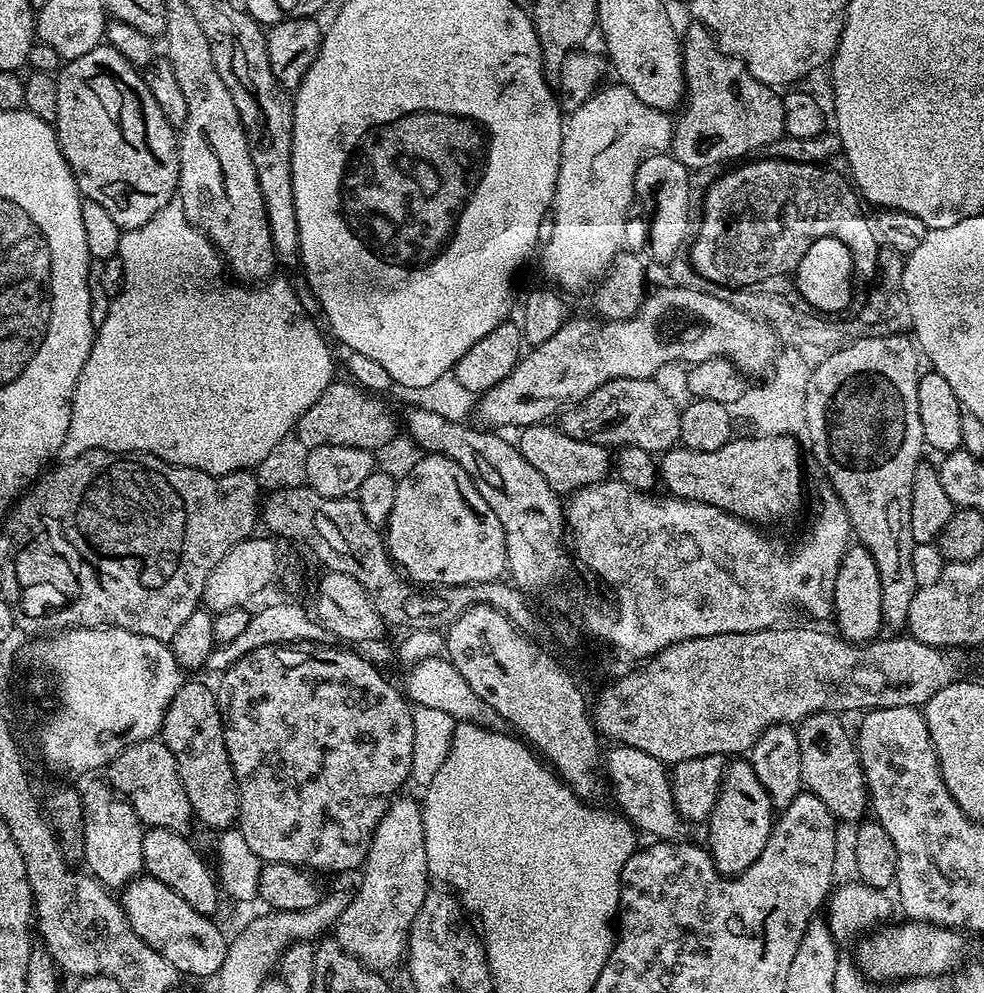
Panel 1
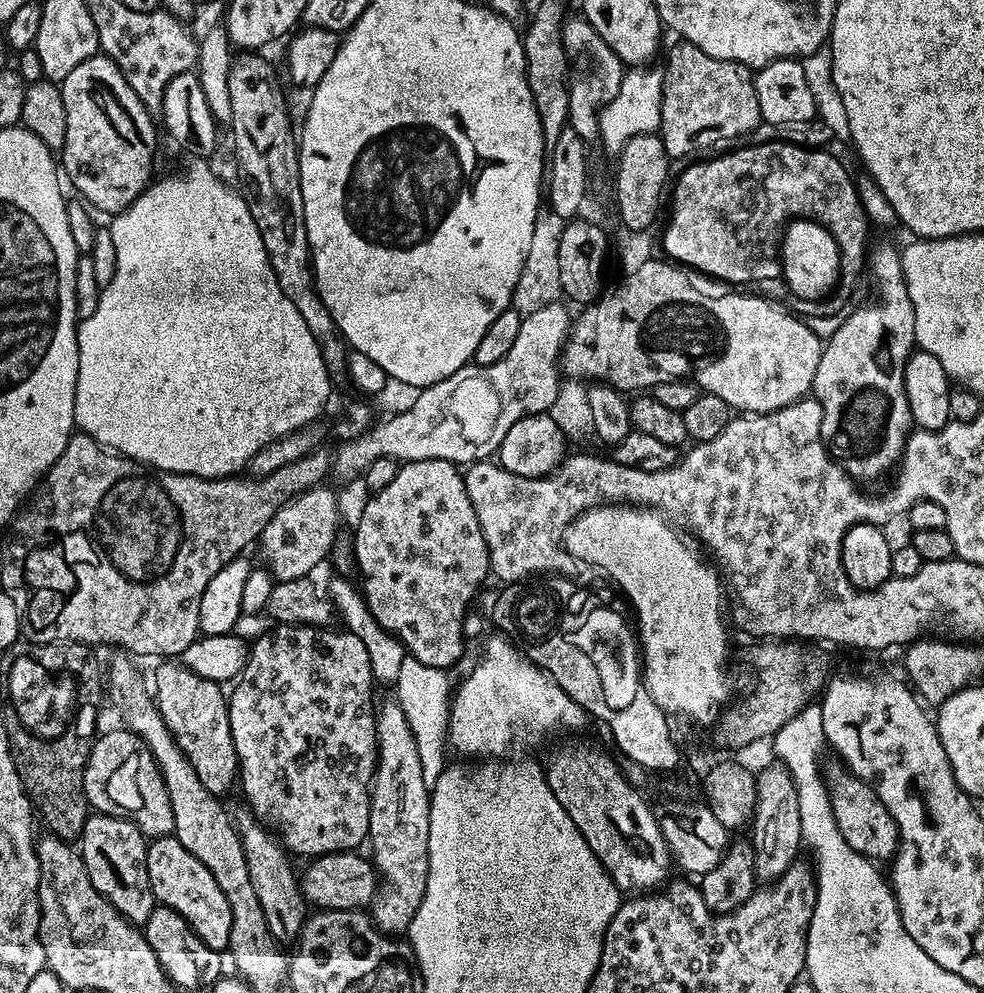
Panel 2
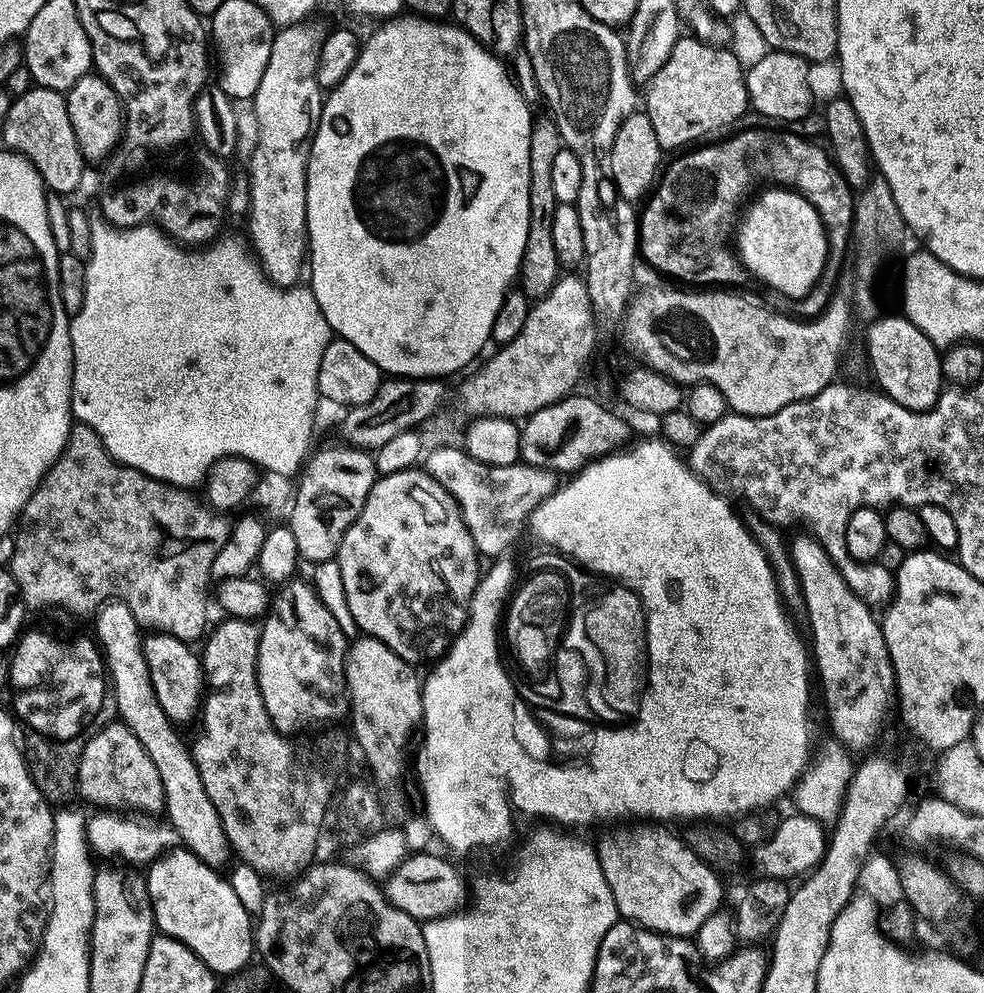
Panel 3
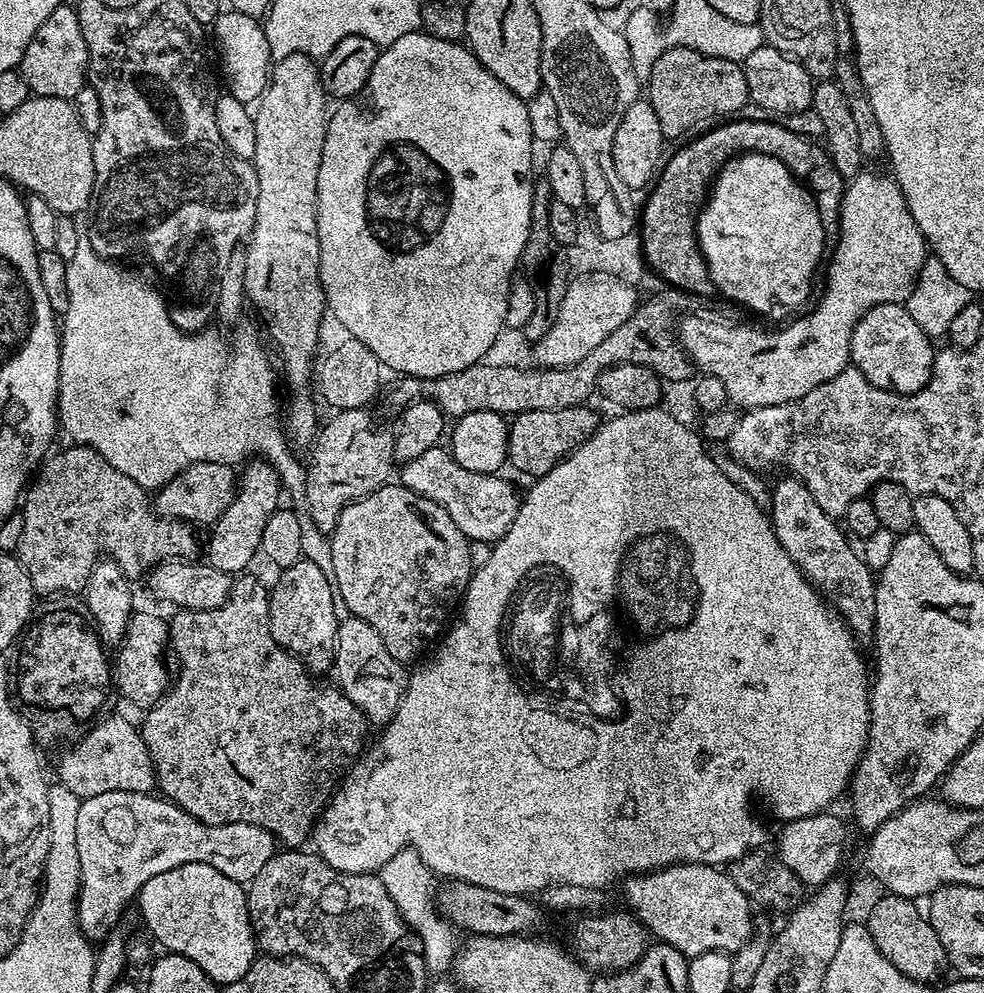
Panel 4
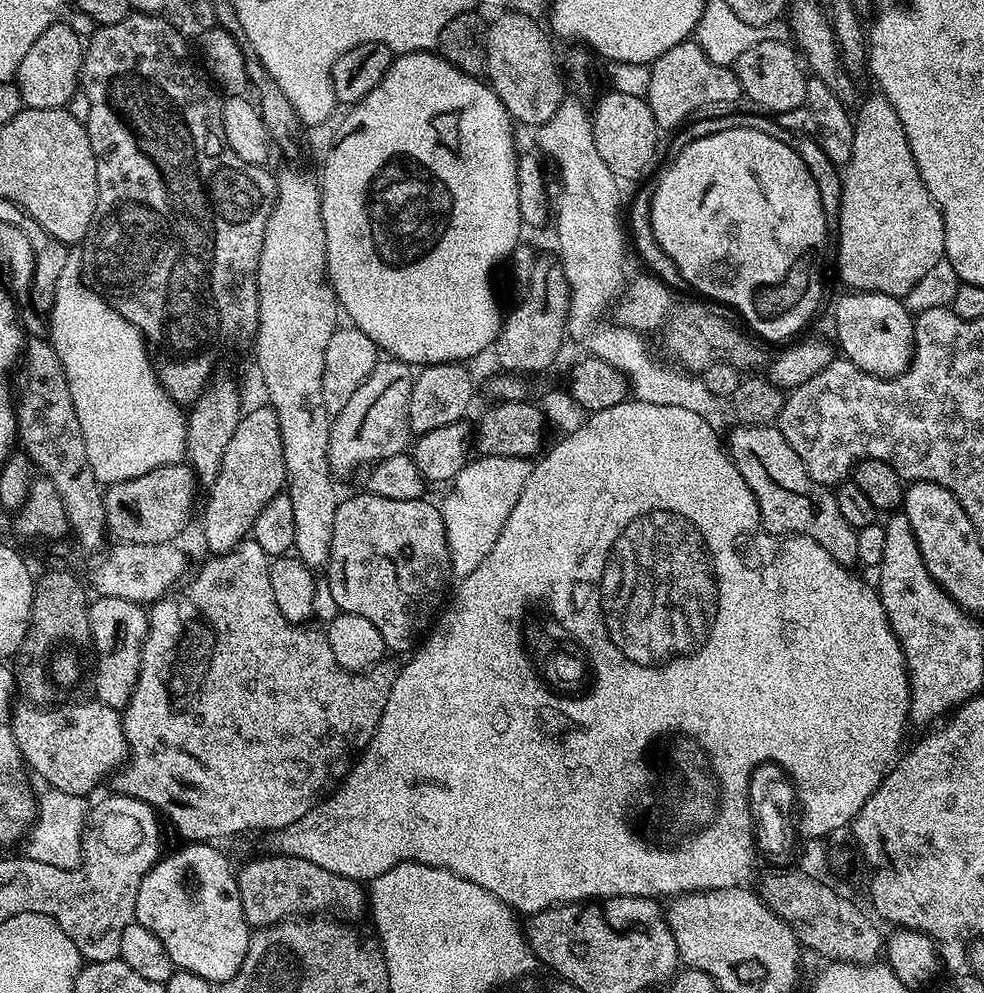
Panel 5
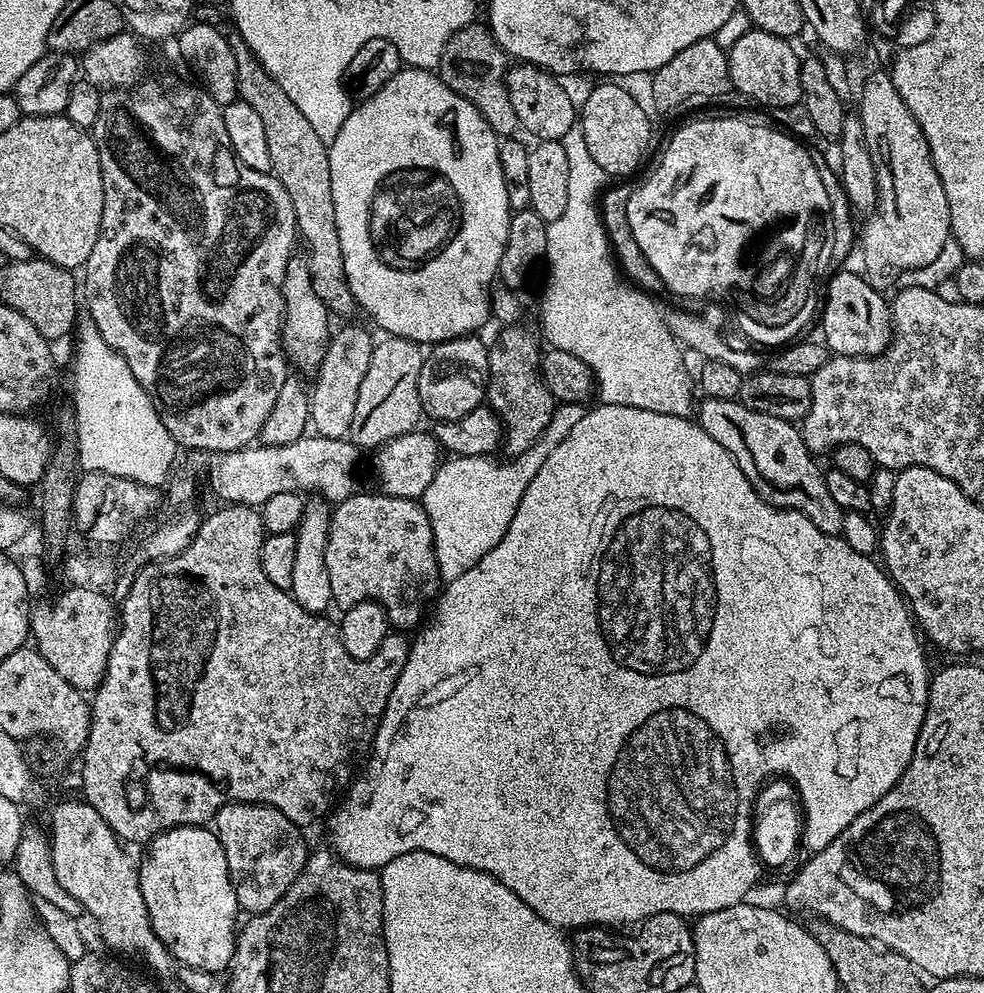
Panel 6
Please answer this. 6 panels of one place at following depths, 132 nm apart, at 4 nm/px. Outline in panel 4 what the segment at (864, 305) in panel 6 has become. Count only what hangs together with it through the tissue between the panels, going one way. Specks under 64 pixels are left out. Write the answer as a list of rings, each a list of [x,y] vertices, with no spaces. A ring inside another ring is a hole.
[[[883,304],[874,306],[858,322],[858,326],[852,331],[851,363],[874,386],[878,386],[887,392],[896,392],[899,396],[909,396],[918,390],[922,390],[930,382],[932,363],[936,357],[933,341],[924,333],[922,326],[910,318],[907,307],[902,304]]]

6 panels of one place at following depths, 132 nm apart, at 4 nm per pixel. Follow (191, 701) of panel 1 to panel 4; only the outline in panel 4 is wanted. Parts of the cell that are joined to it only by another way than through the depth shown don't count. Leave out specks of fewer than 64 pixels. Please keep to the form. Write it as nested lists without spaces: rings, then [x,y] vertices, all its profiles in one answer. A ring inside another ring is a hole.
[[[140,610],[133,611],[132,617],[128,619],[128,625],[126,626],[126,634],[124,635],[124,639],[120,641],[118,647],[115,649],[114,652],[114,688],[117,693],[123,699],[125,700],[128,699],[130,703],[132,704],[137,704],[138,707],[141,708],[141,710],[147,709],[149,706],[153,705],[156,703],[157,700],[160,700],[163,696],[164,693],[168,691],[170,687],[170,668],[168,672],[168,668],[166,665],[164,665],[164,652],[166,656],[166,649],[169,647],[170,641],[168,638],[168,630],[169,630],[170,624],[167,619],[163,620],[162,617],[160,616],[155,616],[154,613],[152,612],[140,612]]]

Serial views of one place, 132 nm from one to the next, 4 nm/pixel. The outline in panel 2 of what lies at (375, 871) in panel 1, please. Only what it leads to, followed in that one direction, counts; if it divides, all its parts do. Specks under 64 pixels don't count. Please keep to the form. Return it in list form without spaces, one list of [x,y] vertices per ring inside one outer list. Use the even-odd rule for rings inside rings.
[[[395,699],[376,708],[376,773],[370,789],[370,860],[378,873],[378,891],[370,903],[370,919],[381,932],[407,933],[426,894],[430,842],[430,790],[422,780],[421,763],[406,714]]]

